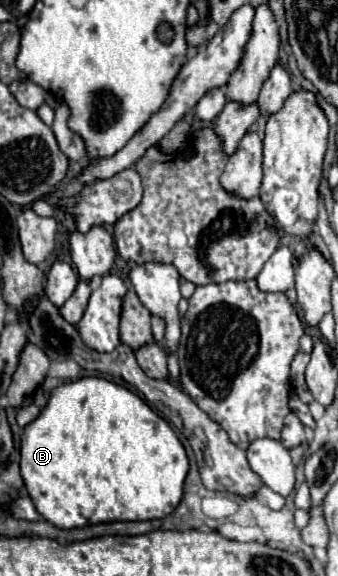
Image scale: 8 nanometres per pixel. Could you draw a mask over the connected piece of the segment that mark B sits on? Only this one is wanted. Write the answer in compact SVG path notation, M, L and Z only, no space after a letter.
M82 377L52 389L46 407L24 427L20 471L36 511L60 529L74 529L90 523L148 521L170 515L182 499L188 457L170 425L136 393L100 377Z

